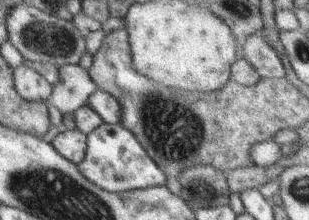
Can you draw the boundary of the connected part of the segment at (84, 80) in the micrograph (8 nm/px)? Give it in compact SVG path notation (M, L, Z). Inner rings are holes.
M79 64L59 66L59 70L60 81L52 86L52 94L47 101L61 115L74 114L88 102L89 96L98 88Z

